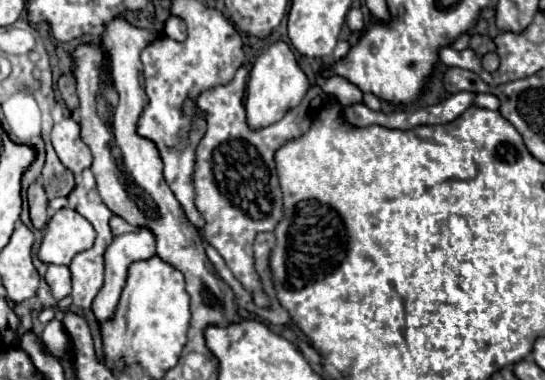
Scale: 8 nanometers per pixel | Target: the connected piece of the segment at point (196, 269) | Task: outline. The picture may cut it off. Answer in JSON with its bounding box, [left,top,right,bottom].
[71,17,237,353]

